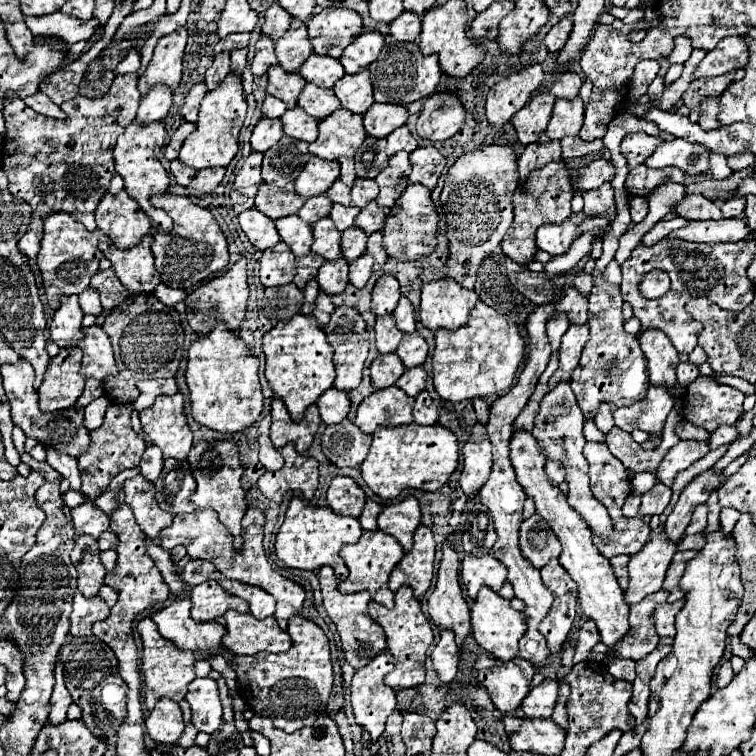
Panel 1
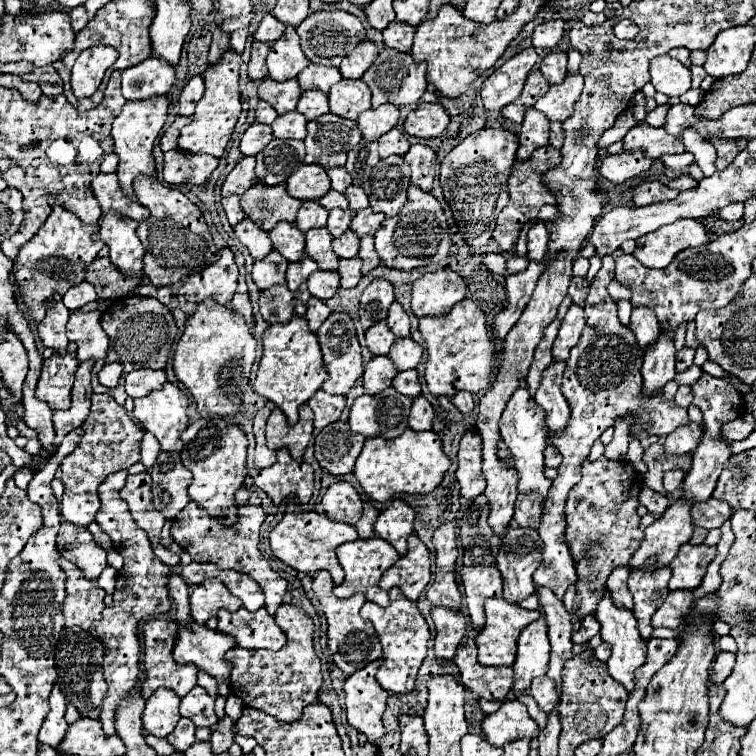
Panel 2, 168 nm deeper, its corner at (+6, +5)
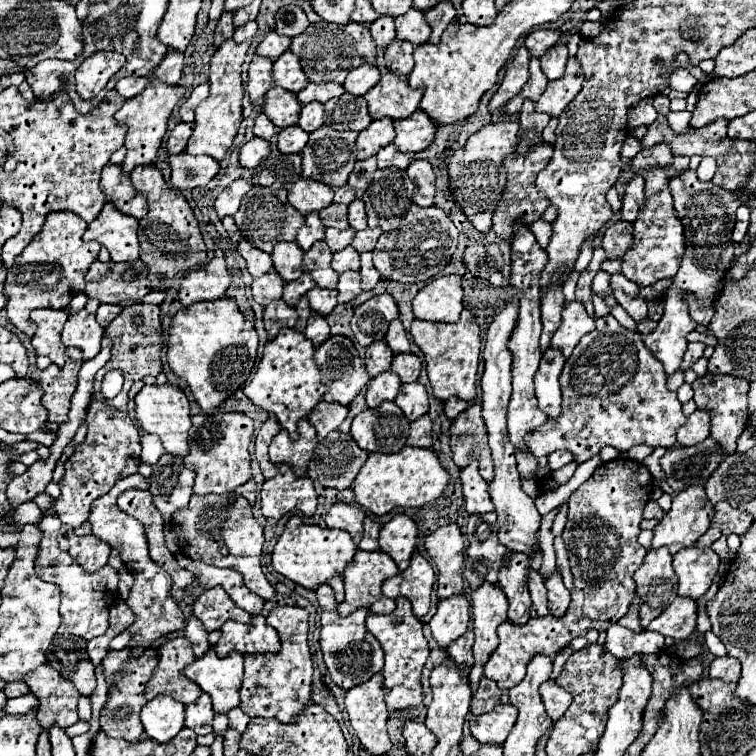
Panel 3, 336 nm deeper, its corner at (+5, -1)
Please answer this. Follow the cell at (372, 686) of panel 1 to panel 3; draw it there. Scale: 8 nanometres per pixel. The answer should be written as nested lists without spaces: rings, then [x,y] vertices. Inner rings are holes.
[[[376,673],[370,681],[352,687],[344,701],[352,729],[370,755],[382,755],[392,747],[386,731],[390,713],[386,709],[384,695],[382,673]]]

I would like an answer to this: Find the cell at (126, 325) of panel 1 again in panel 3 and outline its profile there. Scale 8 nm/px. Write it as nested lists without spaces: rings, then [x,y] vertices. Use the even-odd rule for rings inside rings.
[[[134,303],[130,307],[124,307],[122,313],[106,327],[104,335],[112,341],[112,357],[110,361],[96,373],[96,379],[94,379],[94,401],[102,401],[102,393],[100,391],[100,383],[102,383],[102,377],[110,371],[110,369],[120,369],[124,373],[124,387],[122,391],[114,397],[114,399],[106,399],[106,405],[108,407],[114,407],[122,413],[126,413],[126,403],[128,403],[128,391],[130,387],[152,375],[152,377],[158,377],[158,373],[162,371],[162,361],[160,361],[160,351],[164,347],[162,343],[162,317],[160,317],[160,307],[158,305],[144,305],[144,303]],[[134,317],[140,317],[140,325],[134,323]]]

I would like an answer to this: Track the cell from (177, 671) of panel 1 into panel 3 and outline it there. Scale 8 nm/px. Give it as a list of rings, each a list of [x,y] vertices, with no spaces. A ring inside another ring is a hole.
[[[176,637],[162,643],[158,649],[158,665],[144,691],[146,699],[150,701],[156,695],[170,695],[184,705],[196,701],[202,695],[202,689],[198,689],[198,685],[194,685],[188,677],[182,677],[182,669],[190,659],[194,659],[194,653],[186,637]]]

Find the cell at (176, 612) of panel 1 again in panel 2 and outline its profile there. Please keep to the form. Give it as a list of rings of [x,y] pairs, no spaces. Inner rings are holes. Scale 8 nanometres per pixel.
[[[193,623],[189,629],[179,627],[179,639],[175,645],[177,647],[173,649],[173,655],[177,663],[193,663],[217,683],[225,683],[229,679],[231,663],[225,661],[225,653],[235,647],[233,637]]]

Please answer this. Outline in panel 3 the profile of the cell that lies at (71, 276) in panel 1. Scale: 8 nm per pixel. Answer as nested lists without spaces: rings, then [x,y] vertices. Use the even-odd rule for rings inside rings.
[[[70,211],[50,213],[46,217],[42,231],[16,257],[18,269],[8,269],[6,287],[4,287],[4,295],[8,299],[6,313],[8,313],[8,319],[22,333],[32,335],[36,331],[34,329],[36,325],[30,319],[30,311],[44,309],[44,307],[66,309],[72,297],[82,291],[86,269],[98,259],[98,251],[100,251],[98,243],[82,241],[82,235],[86,229],[88,229],[88,223],[84,223],[78,215]]]

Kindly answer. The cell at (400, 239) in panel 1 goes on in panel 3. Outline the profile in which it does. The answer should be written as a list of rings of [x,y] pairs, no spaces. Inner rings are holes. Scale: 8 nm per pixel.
[[[410,207],[402,225],[390,233],[382,233],[374,249],[374,267],[380,271],[382,279],[400,283],[418,283],[438,275],[452,259],[458,247],[458,229],[450,217],[438,207]]]

